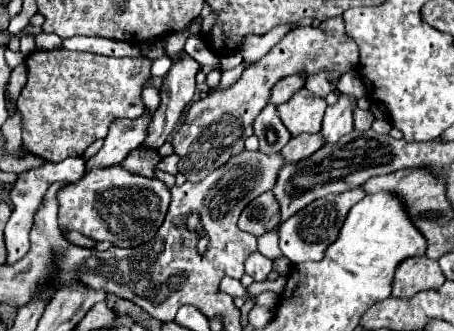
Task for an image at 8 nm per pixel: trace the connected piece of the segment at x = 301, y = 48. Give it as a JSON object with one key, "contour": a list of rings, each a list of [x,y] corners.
{"contour":[[[341,17],[327,19],[319,23],[317,29],[309,25],[289,31],[277,45],[271,47],[271,51],[263,59],[249,65],[235,85],[215,89],[205,99],[191,103],[187,117],[171,139],[173,153],[179,157],[179,173],[185,175],[187,181],[201,181],[211,171],[225,165],[233,155],[237,155],[243,149],[243,141],[253,135],[251,123],[267,105],[271,87],[275,87],[279,79],[295,73],[307,77],[311,73],[317,73],[319,69],[335,69],[347,73],[357,65],[359,49],[355,47],[355,43],[351,43],[351,37],[347,37]]]}

